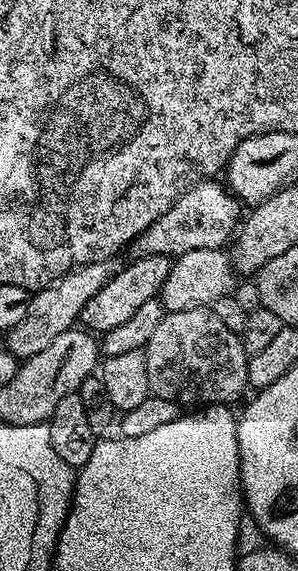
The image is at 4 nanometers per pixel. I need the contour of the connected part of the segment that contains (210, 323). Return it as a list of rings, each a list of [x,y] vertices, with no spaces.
[[[194,306],[166,313],[143,351],[154,397],[173,399],[183,404],[231,404],[243,390],[248,389],[250,355],[242,337],[230,331],[212,307]]]

